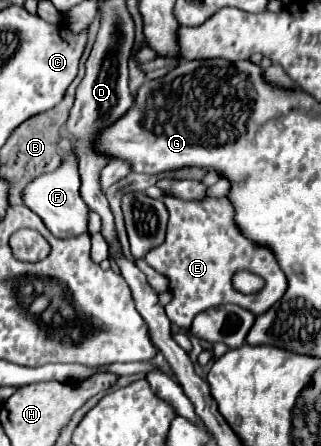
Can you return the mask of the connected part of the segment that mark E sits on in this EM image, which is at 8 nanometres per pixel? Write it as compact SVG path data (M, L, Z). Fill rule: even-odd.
M164 196L164 204L170 212L166 242L160 248L148 252L146 262L168 278L168 290L172 300L166 308L168 318L180 326L188 328L196 314L202 310L222 306L222 304L238 304L250 310L254 316L264 314L274 302L282 298L286 292L286 276L278 268L272 252L264 246L256 246L248 238L240 234L234 224L234 208L228 198L202 198L202 200L178 200ZM236 270L250 270L264 278L266 286L252 296L244 296L232 290L232 274Z

